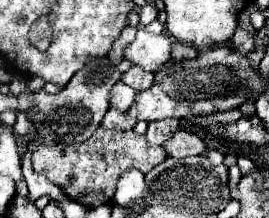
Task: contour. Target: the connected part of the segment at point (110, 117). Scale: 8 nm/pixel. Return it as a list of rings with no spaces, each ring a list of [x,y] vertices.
[[[110,109],[104,119],[102,119],[102,125],[106,129],[116,129],[116,131],[128,131],[128,129],[134,129],[136,127],[136,119],[134,117],[128,117],[126,113],[120,113],[116,109]]]

